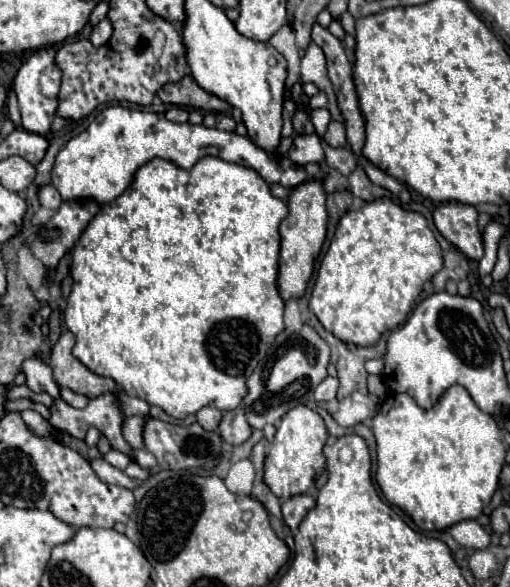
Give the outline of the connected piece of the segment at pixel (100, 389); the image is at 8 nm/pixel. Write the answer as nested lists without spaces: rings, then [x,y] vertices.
[[[65,330],[57,344],[51,348],[51,358],[49,364],[53,368],[53,378],[59,386],[71,388],[77,394],[83,394],[87,398],[97,398],[105,392],[113,392],[115,390],[115,382],[111,378],[99,376],[95,372],[91,372],[89,368],[85,368],[73,354],[71,348],[75,344],[75,336]]]

